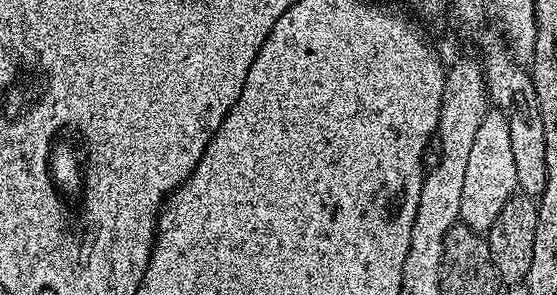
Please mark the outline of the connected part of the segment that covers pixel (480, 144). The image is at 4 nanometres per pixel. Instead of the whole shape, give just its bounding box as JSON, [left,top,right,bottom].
[459,111,517,234]

